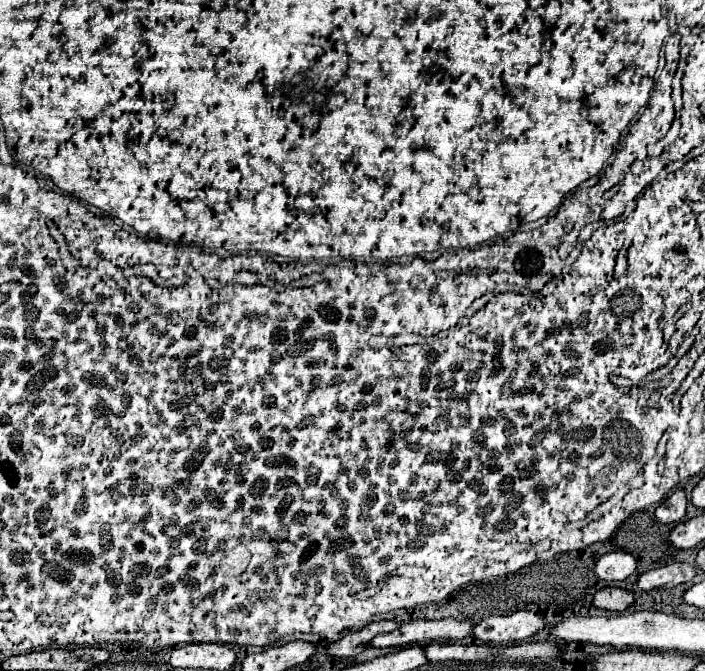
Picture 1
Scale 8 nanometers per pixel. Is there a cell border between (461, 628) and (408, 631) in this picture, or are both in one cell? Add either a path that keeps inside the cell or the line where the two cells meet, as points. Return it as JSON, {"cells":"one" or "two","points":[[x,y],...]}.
{"cells":"one","points":[[409,630]]}

